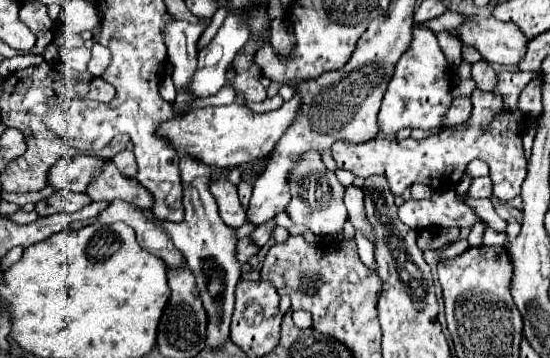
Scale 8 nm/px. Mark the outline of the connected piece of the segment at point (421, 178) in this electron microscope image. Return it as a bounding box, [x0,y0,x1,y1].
[332,71,532,199]

